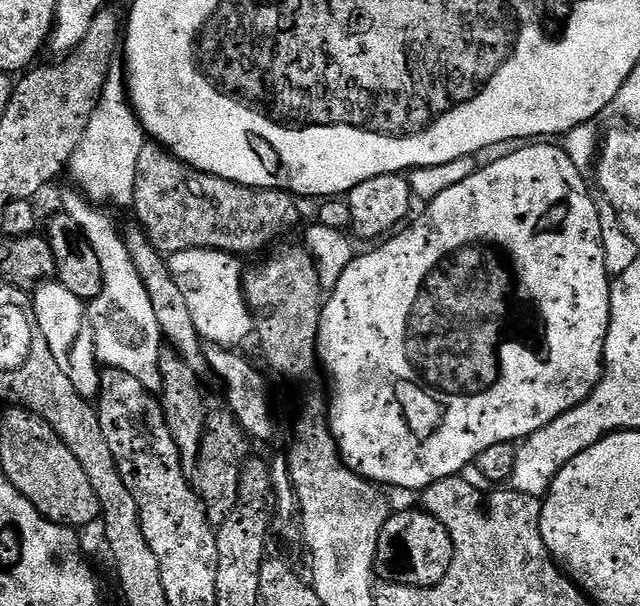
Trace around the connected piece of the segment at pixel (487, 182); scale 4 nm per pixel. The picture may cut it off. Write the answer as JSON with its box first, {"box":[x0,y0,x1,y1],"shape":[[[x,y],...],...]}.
{"box":[316,140,612,492],"shape":[[[540,140],[535,144],[521,145],[524,146],[521,150],[516,150],[513,154],[504,154],[501,158],[494,159],[489,166],[481,165],[474,172],[474,176],[470,176],[470,180],[462,180],[462,184],[454,184],[454,188],[446,188],[446,192],[442,192],[442,196],[438,196],[433,202],[429,202],[423,207],[424,211],[416,219],[413,220],[412,218],[399,232],[393,233],[387,240],[381,241],[379,243],[381,246],[377,250],[368,250],[365,254],[357,253],[353,257],[351,264],[346,268],[346,272],[342,272],[342,280],[338,280],[338,284],[327,295],[320,312],[316,356],[319,369],[324,369],[324,374],[328,377],[328,386],[326,385],[327,393],[330,395],[328,427],[332,429],[336,447],[340,449],[340,458],[354,473],[365,478],[367,482],[374,482],[381,488],[397,486],[400,490],[422,492],[430,484],[434,484],[438,480],[463,475],[464,470],[475,463],[476,457],[482,452],[486,452],[486,448],[491,448],[493,444],[502,444],[503,442],[519,443],[534,432],[538,432],[546,424],[553,422],[558,416],[565,414],[570,408],[582,404],[590,397],[600,379],[603,378],[604,345],[610,328],[610,292],[612,291],[612,283],[609,274],[606,272],[606,260],[602,252],[602,224],[598,224],[596,198],[593,195],[588,195],[588,186],[584,183],[585,175],[574,164],[574,160],[570,160],[568,153],[559,145],[551,146],[548,142],[551,141]]]}

